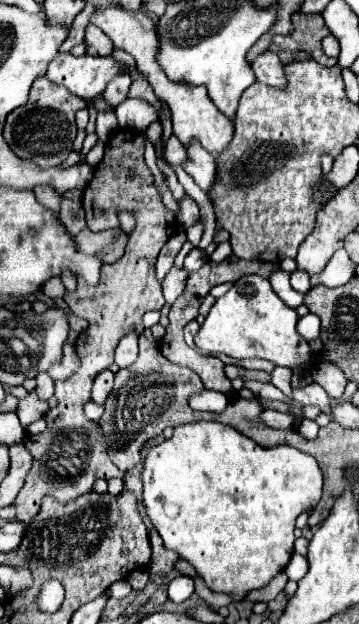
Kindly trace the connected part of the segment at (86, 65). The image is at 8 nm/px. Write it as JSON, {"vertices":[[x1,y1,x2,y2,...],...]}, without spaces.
{"vertices":[[56,54,50,62,46,78,64,86,82,100,92,100,100,96,106,84,118,74,114,58,94,58,94,56,72,56]]}

